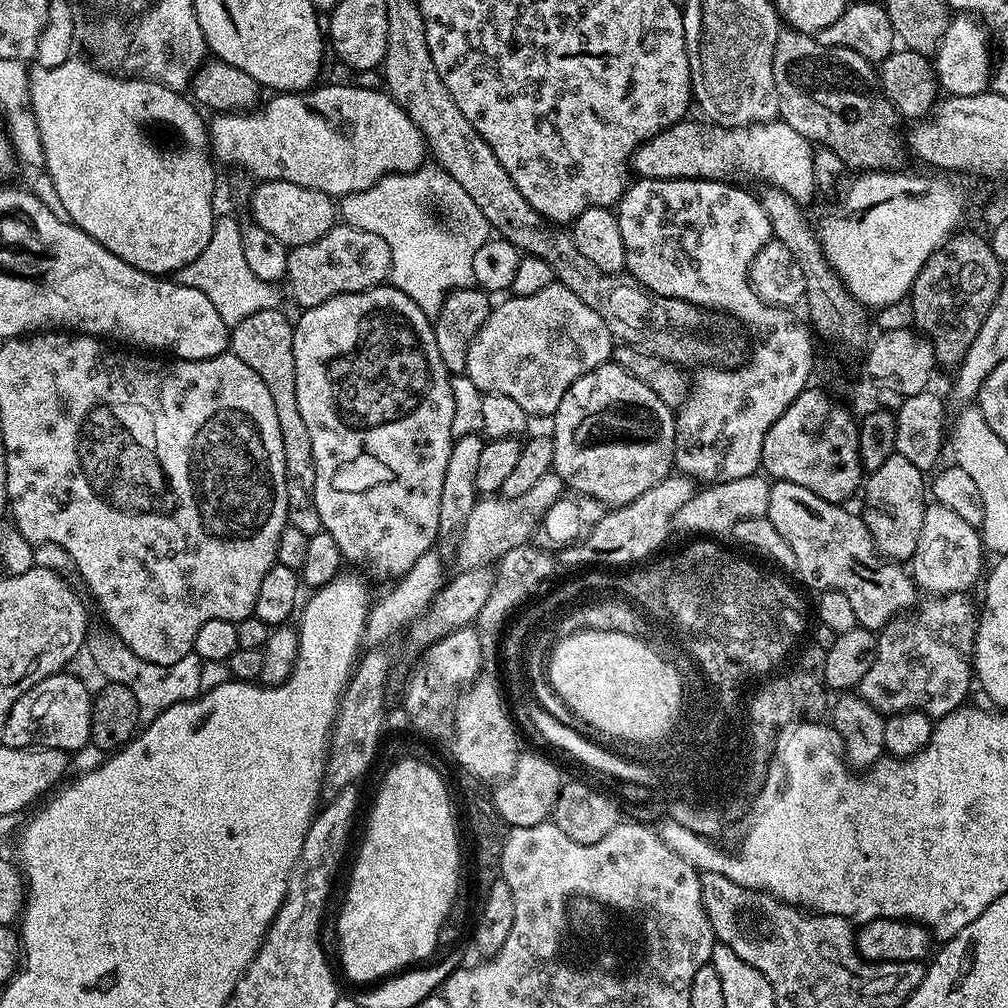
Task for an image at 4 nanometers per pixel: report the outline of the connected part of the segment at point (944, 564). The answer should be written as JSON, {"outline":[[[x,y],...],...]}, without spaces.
{"outline":[[[932,502],[925,507],[918,546],[914,546],[910,561],[910,575],[915,580],[917,589],[924,591],[925,588],[925,593],[933,596],[971,593],[971,588],[976,583],[976,587],[981,583],[985,571],[984,556],[986,557],[984,541],[980,539],[978,529],[970,526],[970,522],[958,518],[958,514],[952,513],[947,506]]]}

